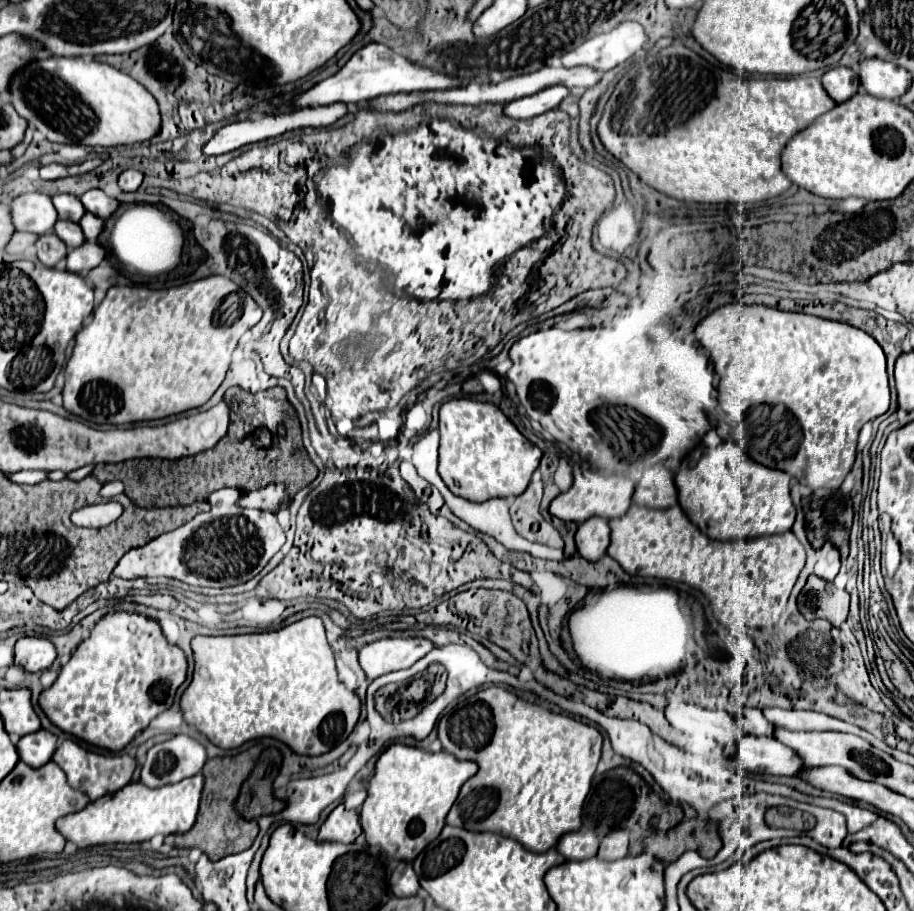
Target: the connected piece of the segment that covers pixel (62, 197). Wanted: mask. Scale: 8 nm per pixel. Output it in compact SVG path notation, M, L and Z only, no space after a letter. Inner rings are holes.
M56 194L56 196L52 198L52 202L54 202L54 206L56 206L56 210L58 210L58 216L60 216L62 220L78 222L78 220L82 218L82 214L86 212L86 210L82 208L80 198L76 198L76 196L72 196L72 194Z

